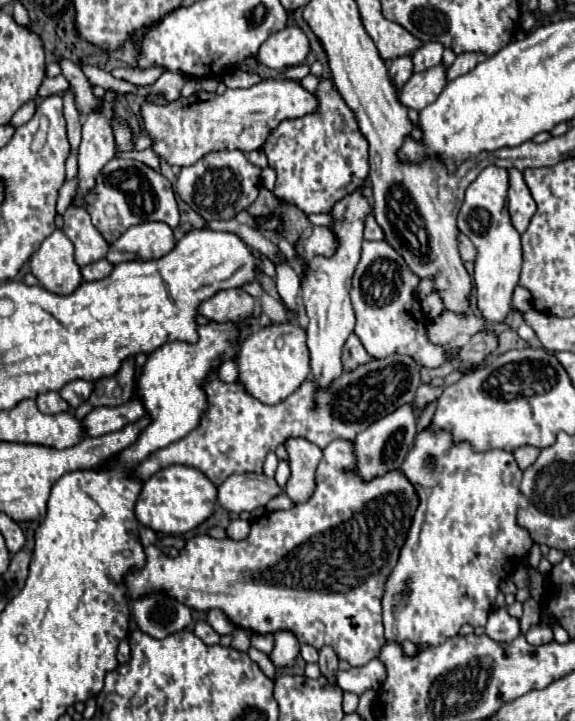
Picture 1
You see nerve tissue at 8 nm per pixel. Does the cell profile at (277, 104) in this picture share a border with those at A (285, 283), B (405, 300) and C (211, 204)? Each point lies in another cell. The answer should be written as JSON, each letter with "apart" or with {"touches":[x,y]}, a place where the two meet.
{"A":"apart","B":"apart","C":{"touches":[211,152]}}

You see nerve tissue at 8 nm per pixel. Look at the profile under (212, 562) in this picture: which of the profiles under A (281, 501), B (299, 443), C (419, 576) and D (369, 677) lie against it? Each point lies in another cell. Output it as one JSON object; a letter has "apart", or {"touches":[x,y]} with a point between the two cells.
{"A":{"touches":[280,509]},"B":{"touches":[315,481]},"C":{"touches":[400,549]},"D":{"touches":[366,663]}}

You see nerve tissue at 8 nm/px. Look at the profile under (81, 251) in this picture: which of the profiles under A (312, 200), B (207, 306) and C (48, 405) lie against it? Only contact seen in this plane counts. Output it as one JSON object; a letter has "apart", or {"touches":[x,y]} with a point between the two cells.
{"A":"apart","B":"apart","C":"apart"}

